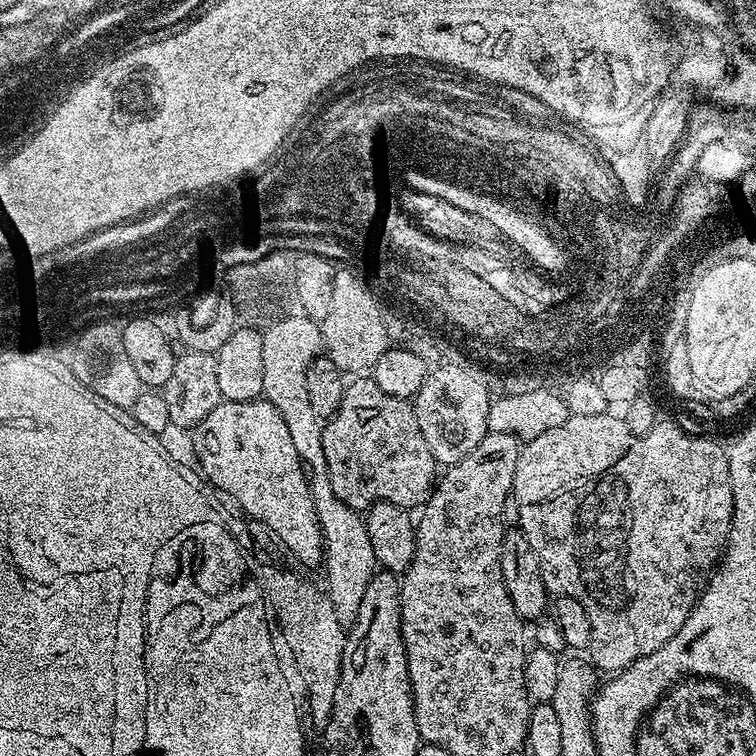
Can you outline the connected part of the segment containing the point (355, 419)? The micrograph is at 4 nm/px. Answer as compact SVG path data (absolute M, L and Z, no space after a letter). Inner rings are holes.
M356 378L356 380L347 385L344 389L344 397L338 406L338 410L334 415L327 417L324 424L324 433L322 434L322 448L326 450L326 466L330 470L330 480L334 486L334 492L338 494L344 502L350 507L357 510L367 510L377 502L385 502L388 504L397 504L409 510L419 509L428 497L432 495L433 487L438 479L438 465L434 454L430 454L430 446L426 446L426 438L422 438L422 429L418 426L418 418L416 417L416 409L408 400L398 398L394 394L386 394L386 390L382 390L382 386L378 386L378 382L371 378Z

